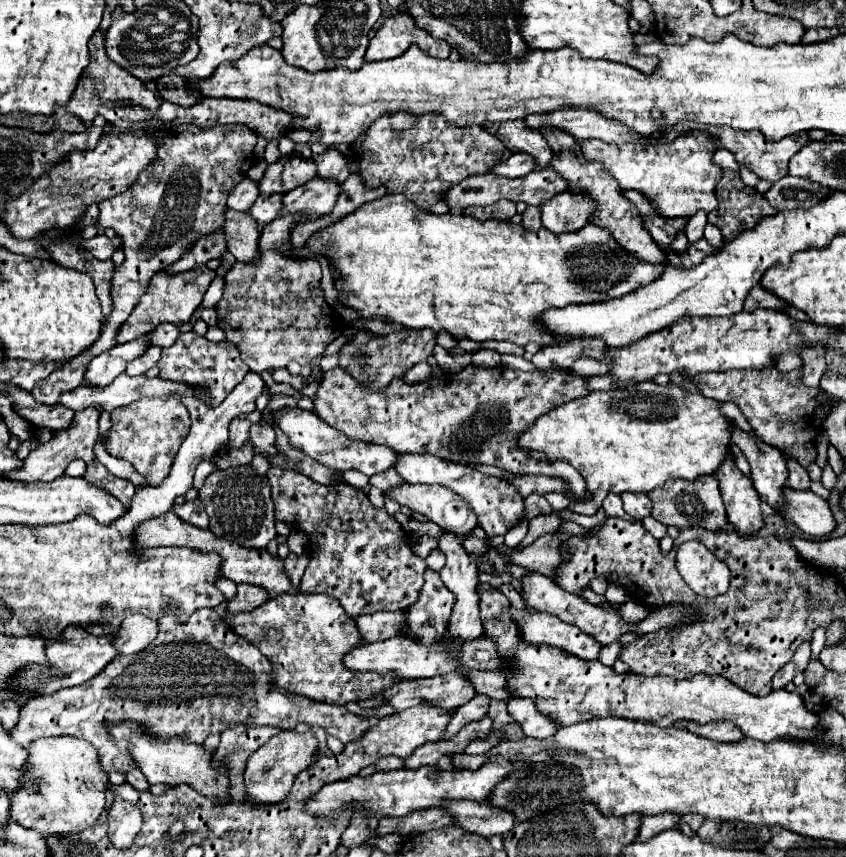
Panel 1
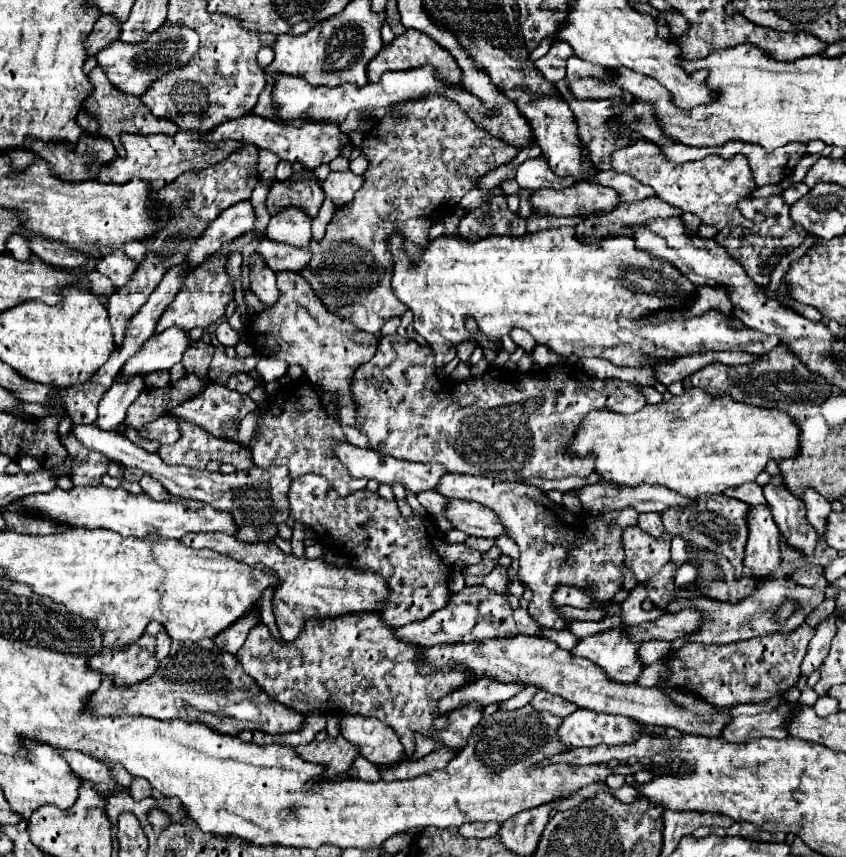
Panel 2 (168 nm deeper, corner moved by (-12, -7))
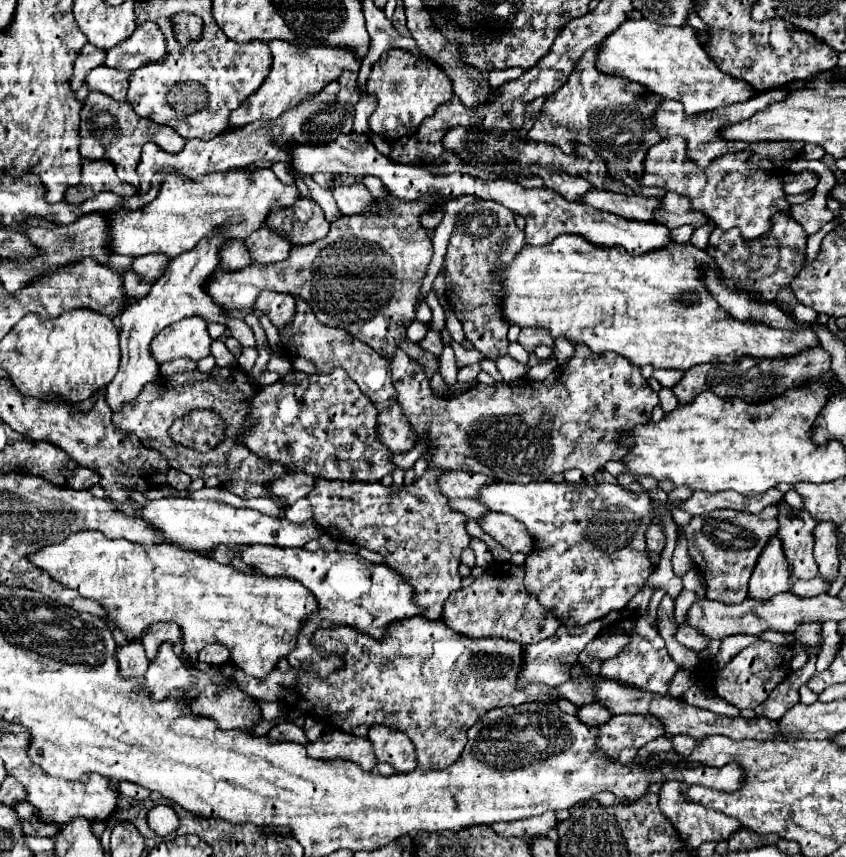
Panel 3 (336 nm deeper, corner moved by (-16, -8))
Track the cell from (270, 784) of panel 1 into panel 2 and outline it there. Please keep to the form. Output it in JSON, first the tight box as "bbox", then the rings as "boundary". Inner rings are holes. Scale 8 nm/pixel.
{"bbox":[294,735,358,775],"boundary":[[[342,735],[336,739],[324,739],[324,741],[310,741],[306,745],[294,747],[296,753],[310,763],[328,763],[328,775],[338,775],[346,773],[358,755],[358,749],[348,743]]]}

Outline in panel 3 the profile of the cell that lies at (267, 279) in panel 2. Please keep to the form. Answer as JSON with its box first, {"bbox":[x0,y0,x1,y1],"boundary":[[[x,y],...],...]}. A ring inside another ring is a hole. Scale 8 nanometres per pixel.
{"bbox":[256,290,296,328],"boundary":[[[264,290],[258,300],[256,300],[256,308],[270,318],[270,322],[276,328],[284,328],[284,324],[292,322],[292,316],[296,314],[296,306],[294,306],[294,298],[290,294],[278,294],[278,292],[268,292]]]}

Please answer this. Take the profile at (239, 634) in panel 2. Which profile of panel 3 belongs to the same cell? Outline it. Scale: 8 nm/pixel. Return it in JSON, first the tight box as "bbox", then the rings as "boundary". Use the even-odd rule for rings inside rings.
{"bbox":[198,644,228,666],"boundary":[[[208,644],[200,654],[198,654],[200,662],[212,664],[212,666],[220,666],[224,662],[228,662],[228,648],[220,646],[220,644]]]}

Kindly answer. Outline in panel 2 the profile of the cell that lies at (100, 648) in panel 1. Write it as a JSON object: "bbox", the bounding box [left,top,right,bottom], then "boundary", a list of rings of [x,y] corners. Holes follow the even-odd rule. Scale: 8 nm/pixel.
{"bbox":[88,635,158,687],"boundary":[[[142,635],[136,643],[122,649],[104,649],[104,653],[90,657],[88,667],[102,675],[110,675],[118,687],[148,679],[158,667],[158,661],[154,659],[154,637]]]}

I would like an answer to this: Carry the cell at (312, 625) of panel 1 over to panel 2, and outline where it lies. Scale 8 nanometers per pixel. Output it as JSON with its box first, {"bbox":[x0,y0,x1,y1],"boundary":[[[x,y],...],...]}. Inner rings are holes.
{"bbox":[236,613,482,755],"boundary":[[[362,613],[338,615],[336,619],[308,619],[292,643],[276,639],[264,623],[258,623],[250,629],[236,657],[270,699],[304,715],[314,711],[342,711],[346,715],[376,717],[396,731],[408,755],[414,751],[414,731],[460,749],[482,719],[482,705],[470,703],[448,713],[448,729],[444,733],[434,731],[432,719],[438,717],[436,703],[440,695],[466,685],[466,673],[460,667],[448,667],[446,671],[426,667],[418,663],[416,651],[418,647],[394,639],[392,629],[376,613]]]}

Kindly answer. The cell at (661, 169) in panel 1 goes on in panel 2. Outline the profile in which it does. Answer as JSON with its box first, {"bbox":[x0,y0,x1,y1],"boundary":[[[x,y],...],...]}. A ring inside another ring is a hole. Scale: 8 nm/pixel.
{"bbox":[612,139,756,231],"boundary":[[[638,139],[632,141],[632,145],[612,153],[612,169],[616,173],[628,173],[640,183],[650,185],[662,201],[682,209],[682,213],[692,213],[700,217],[702,223],[714,225],[718,231],[722,231],[724,227],[752,227],[752,221],[742,217],[736,207],[738,201],[750,195],[750,191],[756,187],[744,155],[734,155],[732,159],[710,155],[700,161],[674,165],[664,157],[658,145]]]}

